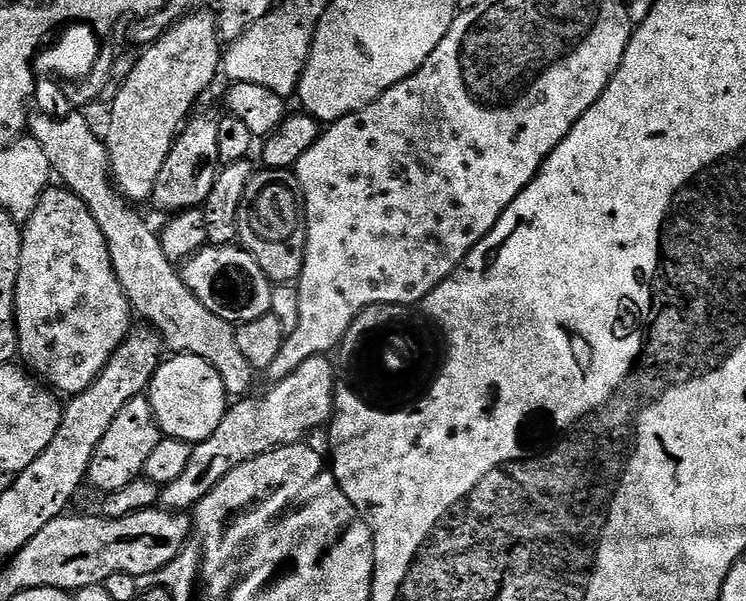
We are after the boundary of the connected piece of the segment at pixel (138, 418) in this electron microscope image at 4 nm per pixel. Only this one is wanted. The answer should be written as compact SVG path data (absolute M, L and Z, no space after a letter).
M147 395L128 400L122 410L118 410L118 418L106 430L102 442L98 442L98 450L90 462L87 483L93 484L100 494L122 490L135 480L141 479L146 458L154 451L154 446L162 439L160 426L154 416Z

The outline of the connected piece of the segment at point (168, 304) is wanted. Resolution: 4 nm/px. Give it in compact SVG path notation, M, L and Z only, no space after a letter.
M34 112L29 115L27 131L42 146L53 173L62 178L61 183L86 202L107 240L112 268L133 311L148 319L145 321L160 334L171 353L201 357L210 362L218 370L231 397L247 397L251 393L248 391L252 388L254 370L238 347L235 325L211 313L195 298L177 265L166 256L159 233L150 228L135 209L137 207L116 189L107 145L98 138L87 118L70 114L60 122Z

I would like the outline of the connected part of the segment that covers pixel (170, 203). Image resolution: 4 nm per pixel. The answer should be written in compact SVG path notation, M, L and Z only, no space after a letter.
M196 116L185 123L181 133L172 143L166 162L162 162L162 174L154 182L151 203L157 204L167 214L177 214L199 209L214 190L216 174L222 165L218 158L218 120L212 116Z

